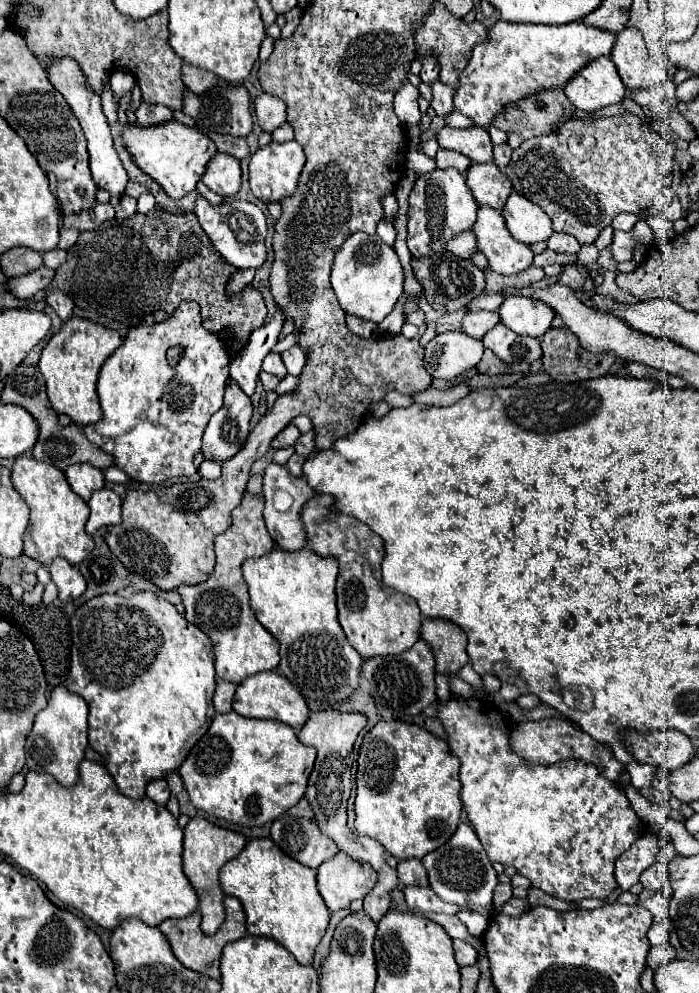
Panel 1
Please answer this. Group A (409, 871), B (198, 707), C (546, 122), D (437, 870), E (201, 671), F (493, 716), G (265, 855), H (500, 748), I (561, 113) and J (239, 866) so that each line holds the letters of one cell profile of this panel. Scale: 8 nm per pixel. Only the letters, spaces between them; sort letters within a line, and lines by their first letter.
A
B E
C I
D
F H
G J

